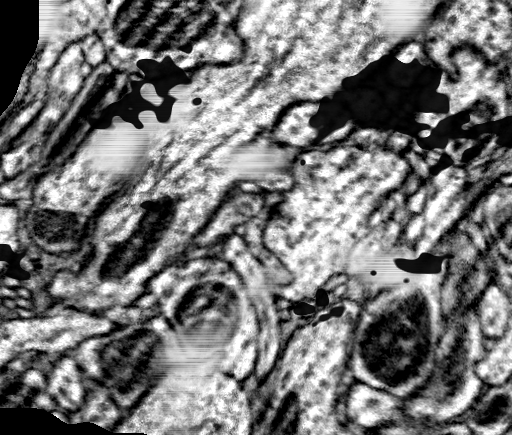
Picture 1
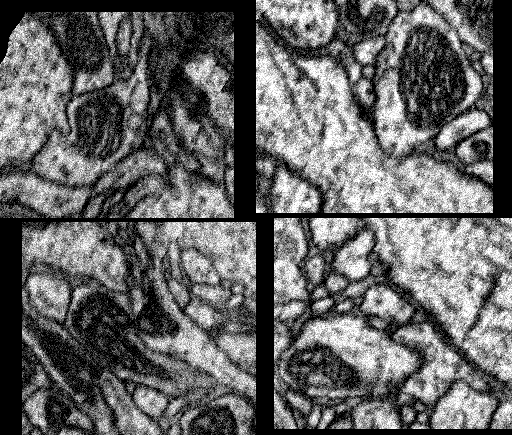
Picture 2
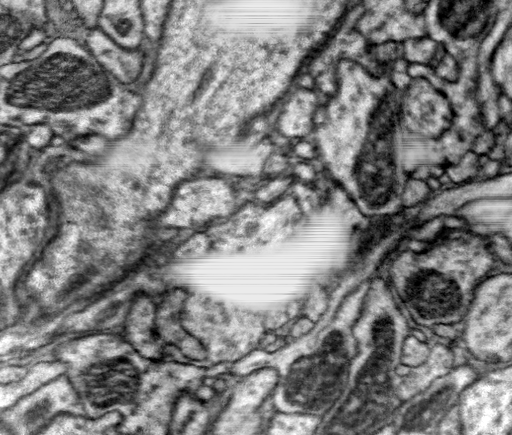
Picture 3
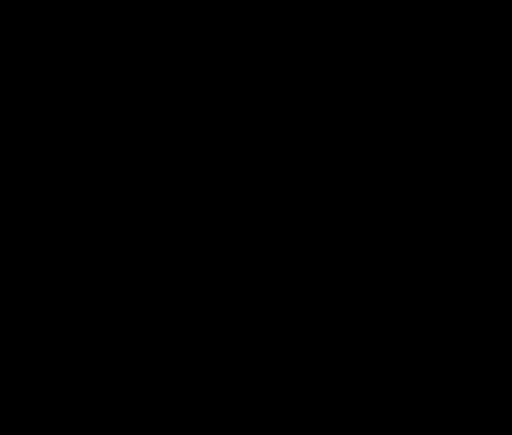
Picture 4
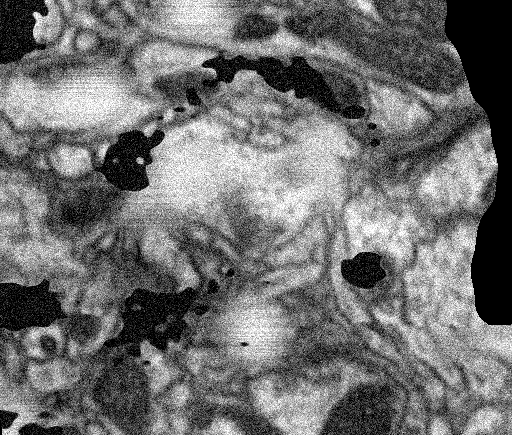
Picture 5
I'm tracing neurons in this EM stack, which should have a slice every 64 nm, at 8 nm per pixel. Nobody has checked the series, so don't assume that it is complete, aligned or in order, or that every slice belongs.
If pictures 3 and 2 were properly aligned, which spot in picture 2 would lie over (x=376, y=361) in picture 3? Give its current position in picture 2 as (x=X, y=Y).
(x=140, y=360)

